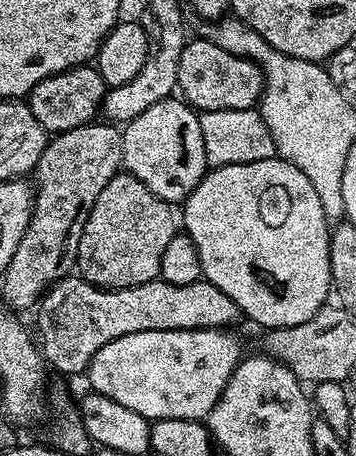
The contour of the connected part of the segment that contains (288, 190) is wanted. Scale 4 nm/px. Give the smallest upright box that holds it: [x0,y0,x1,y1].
[181,156,332,328]

